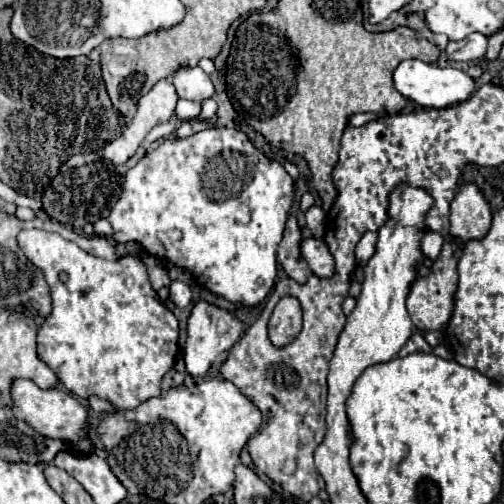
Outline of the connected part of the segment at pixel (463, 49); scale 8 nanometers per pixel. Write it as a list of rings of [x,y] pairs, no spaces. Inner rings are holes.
[[[474,32],[474,34],[468,34],[464,40],[448,42],[446,56],[450,60],[464,60],[464,62],[482,60],[486,56],[486,44],[488,44],[488,38]]]

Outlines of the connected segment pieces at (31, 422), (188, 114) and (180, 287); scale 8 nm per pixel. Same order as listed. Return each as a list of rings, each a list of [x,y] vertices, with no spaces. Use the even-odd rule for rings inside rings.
[[[18,378],[12,380],[12,414],[18,420],[24,420],[28,426],[32,426],[38,434],[46,438],[60,438],[66,442],[76,442],[86,434],[86,408],[78,404],[68,392],[50,388],[42,390],[32,380]]]
[[[178,100],[178,106],[176,106],[176,118],[180,122],[184,120],[192,120],[200,114],[200,104],[194,104],[192,100]]]
[[[172,282],[170,284],[170,300],[176,304],[176,306],[188,306],[192,302],[192,294],[190,294],[190,288],[184,284],[184,282]]]

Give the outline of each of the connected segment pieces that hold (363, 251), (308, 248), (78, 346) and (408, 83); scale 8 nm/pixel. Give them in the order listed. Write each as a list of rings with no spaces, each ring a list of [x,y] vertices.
[[[366,232],[362,236],[362,240],[356,246],[358,266],[362,266],[362,264],[366,264],[366,260],[370,260],[370,256],[374,254],[374,248],[376,248],[376,240],[378,240],[378,232]]]
[[[306,238],[300,244],[300,252],[302,258],[308,262],[310,270],[320,276],[320,278],[328,278],[334,274],[334,258],[330,256],[324,240],[314,240],[314,238]]]
[[[34,228],[22,230],[18,244],[28,260],[44,270],[52,288],[52,312],[38,330],[38,354],[56,372],[58,380],[82,398],[96,394],[120,410],[132,410],[140,402],[158,396],[160,380],[172,368],[178,352],[178,320],[152,290],[144,262],[134,256],[116,262],[96,258],[60,234]]]
[[[402,60],[394,70],[394,86],[404,96],[414,100],[424,108],[446,108],[468,100],[474,92],[474,80],[456,68],[440,68],[436,64],[426,64],[422,60]]]

